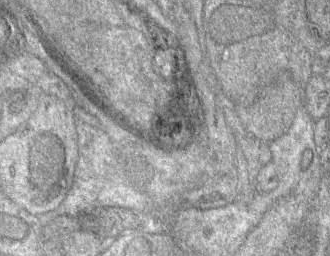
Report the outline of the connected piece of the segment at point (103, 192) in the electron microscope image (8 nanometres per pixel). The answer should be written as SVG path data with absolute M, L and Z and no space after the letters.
M76 118L75 126L78 135L78 161L72 187L56 210L38 216L41 225L44 226L62 215L79 217L96 207L122 207L141 214L156 215L153 200L134 187L124 167L120 165L107 133L102 128L93 127Z

